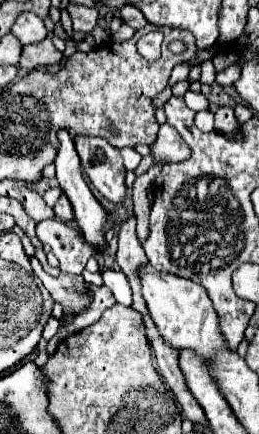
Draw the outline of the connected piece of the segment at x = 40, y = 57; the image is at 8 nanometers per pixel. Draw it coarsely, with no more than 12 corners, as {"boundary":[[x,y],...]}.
{"boundary":[[47,37],[23,47],[19,67],[61,63],[63,53]]}

